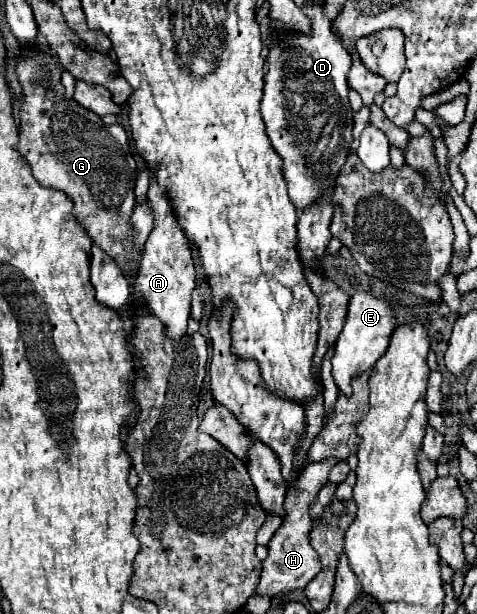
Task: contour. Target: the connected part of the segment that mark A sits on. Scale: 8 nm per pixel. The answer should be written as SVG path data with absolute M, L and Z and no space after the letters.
M152 182L148 188L148 200L150 208L154 210L154 228L144 244L138 276L134 278L134 292L148 308L148 312L166 324L168 336L172 340L178 340L186 334L186 322L190 316L190 294L196 288L194 248L192 242L184 236L176 214L172 214L168 196L164 196L164 190L156 182Z

